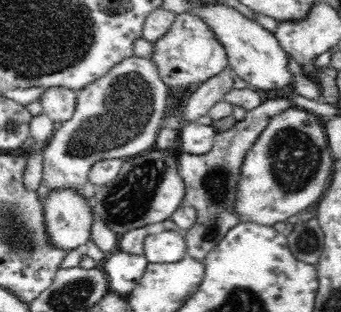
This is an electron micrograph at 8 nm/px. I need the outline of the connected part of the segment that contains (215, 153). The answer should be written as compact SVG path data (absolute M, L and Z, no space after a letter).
M283 98L262 102L252 111L247 111L246 118L237 122L230 130L215 134L212 149L208 153L192 155L183 151L179 155L177 168L186 186L184 205L192 206L197 213L194 227L187 231L185 236L187 255L203 261L208 253L227 237L228 231L240 223L241 215L235 212L235 203L246 153L252 149L258 136L268 125L270 117L292 105L288 99Z

